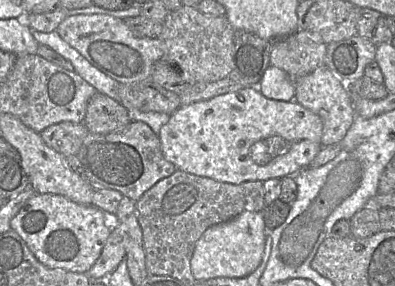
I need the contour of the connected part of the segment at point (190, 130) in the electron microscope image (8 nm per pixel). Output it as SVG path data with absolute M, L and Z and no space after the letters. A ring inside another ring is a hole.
M245 87L209 100L180 106L161 127L158 137L163 156L177 169L220 182L241 184L294 176L308 167L323 148L322 133L321 118L295 100L285 102L269 99L256 87Z

